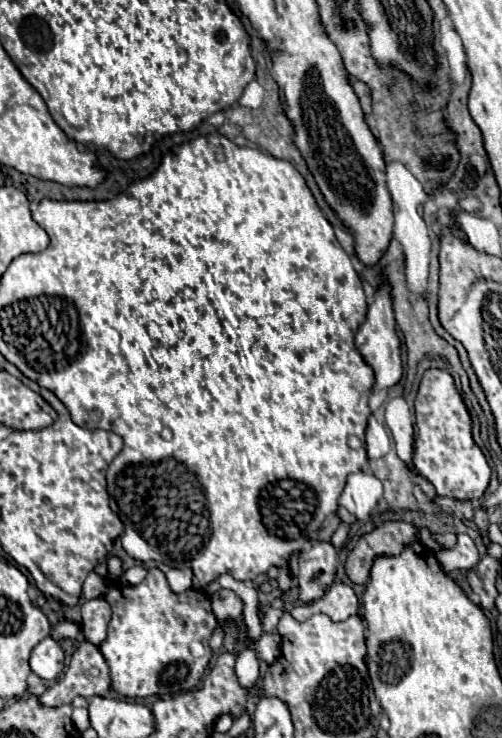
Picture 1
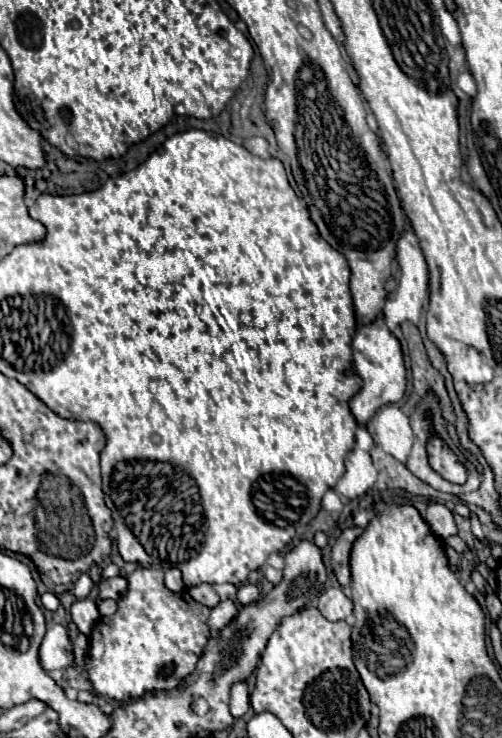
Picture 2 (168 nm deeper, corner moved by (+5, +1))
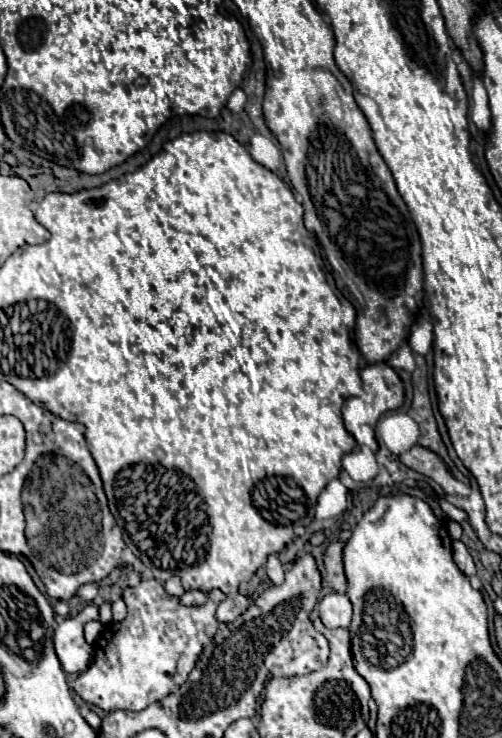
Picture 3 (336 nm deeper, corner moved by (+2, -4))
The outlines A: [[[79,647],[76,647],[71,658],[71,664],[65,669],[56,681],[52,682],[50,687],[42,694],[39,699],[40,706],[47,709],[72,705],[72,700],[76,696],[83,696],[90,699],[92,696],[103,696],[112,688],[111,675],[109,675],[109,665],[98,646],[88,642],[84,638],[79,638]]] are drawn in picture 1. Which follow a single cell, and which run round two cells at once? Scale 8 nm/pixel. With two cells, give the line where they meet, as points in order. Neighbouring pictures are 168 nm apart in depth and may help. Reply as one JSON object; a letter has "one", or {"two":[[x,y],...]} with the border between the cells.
{"A":"one"}

